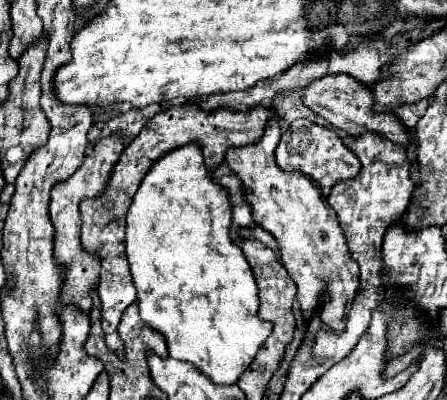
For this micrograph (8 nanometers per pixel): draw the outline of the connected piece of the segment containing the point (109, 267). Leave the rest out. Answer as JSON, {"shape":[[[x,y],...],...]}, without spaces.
{"shape":[[[185,101],[185,105],[175,105],[167,111],[161,111],[153,119],[149,119],[149,127],[145,127],[129,147],[125,147],[119,163],[111,173],[105,193],[97,199],[89,199],[81,203],[81,221],[83,221],[81,243],[85,243],[85,251],[101,249],[101,277],[97,287],[101,299],[101,327],[105,331],[107,347],[113,349],[119,357],[121,357],[121,339],[117,335],[117,325],[123,311],[131,303],[135,303],[135,295],[137,295],[125,255],[125,215],[143,177],[159,157],[189,143],[197,143],[201,147],[207,169],[215,171],[225,161],[225,153],[229,147],[243,147],[257,143],[263,137],[265,125],[271,117],[275,117],[275,111],[263,105],[255,105],[245,113],[231,111],[225,107],[205,111],[193,101]]]}

